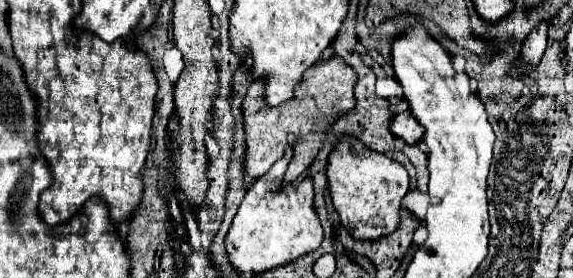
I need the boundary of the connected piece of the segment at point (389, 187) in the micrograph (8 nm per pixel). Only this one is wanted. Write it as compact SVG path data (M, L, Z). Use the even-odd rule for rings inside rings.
M346 137L338 143L338 151L328 157L328 187L342 225L356 239L378 239L398 227L400 203L408 191L408 173L398 161Z

